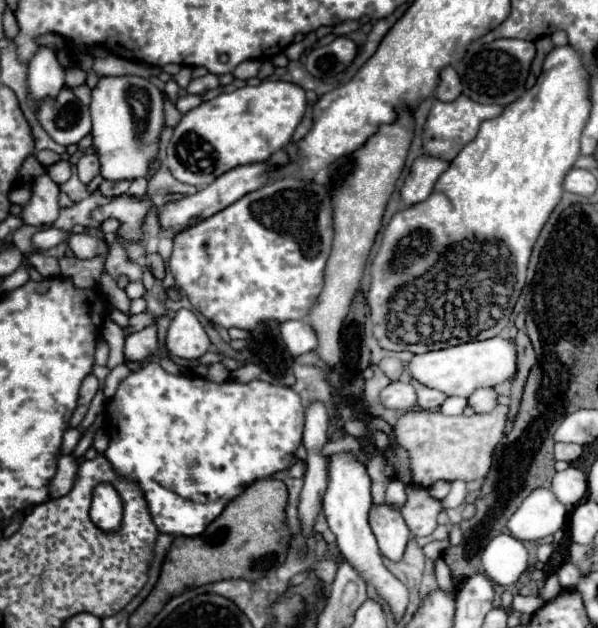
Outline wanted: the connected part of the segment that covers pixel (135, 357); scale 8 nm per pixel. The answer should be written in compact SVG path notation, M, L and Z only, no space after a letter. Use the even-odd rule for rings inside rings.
M155 323L125 337L125 357L129 361L141 361L155 349L157 349L157 325Z

